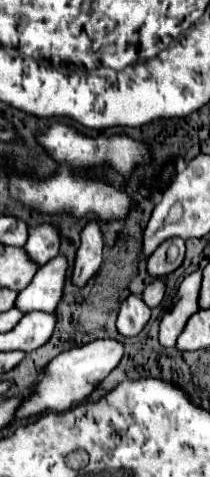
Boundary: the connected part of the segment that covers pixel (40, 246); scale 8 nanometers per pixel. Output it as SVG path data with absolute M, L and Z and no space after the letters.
M38 224L36 228L30 230L28 242L26 242L26 252L36 260L40 266L52 260L54 256L60 254L60 234L58 226L54 224Z

